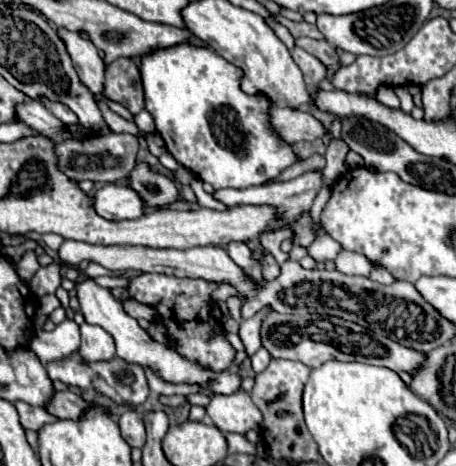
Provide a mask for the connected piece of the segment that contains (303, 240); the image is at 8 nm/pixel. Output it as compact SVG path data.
M304 213L304 217L300 217L300 221L296 221L296 225L290 225L290 229L296 233L296 237L294 237L296 245L310 247L310 243L314 241L314 235L316 235L316 229L310 221L310 213Z

